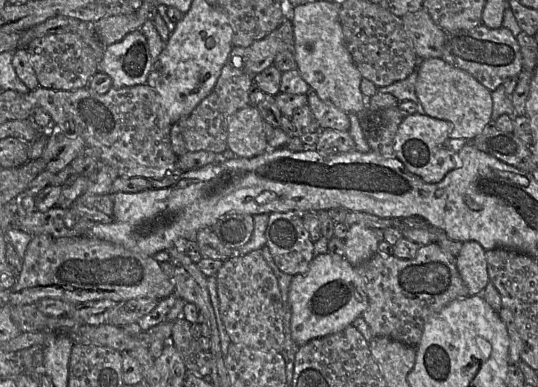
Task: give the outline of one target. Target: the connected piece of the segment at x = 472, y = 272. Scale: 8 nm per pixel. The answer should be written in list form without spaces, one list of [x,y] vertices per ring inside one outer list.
[[[475,241],[463,242],[455,259],[458,272],[468,289],[469,296],[482,295],[490,281],[484,248]]]

